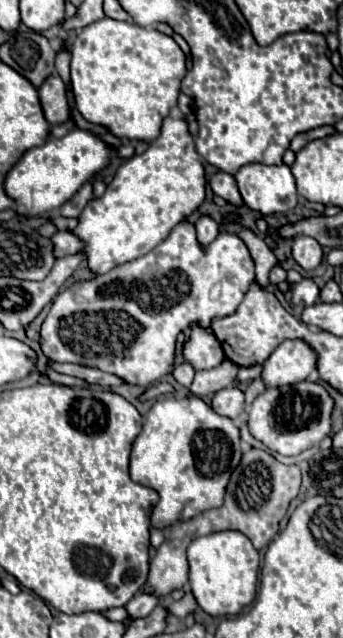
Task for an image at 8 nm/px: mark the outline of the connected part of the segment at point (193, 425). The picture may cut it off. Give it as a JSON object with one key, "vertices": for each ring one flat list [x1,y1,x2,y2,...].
{"vertices":[[196,396,166,398,150,408,144,428,132,444,130,478,158,492,160,500,150,514,150,524,164,530,178,520,220,508,230,474,240,460,240,428,230,418,216,414]]}

